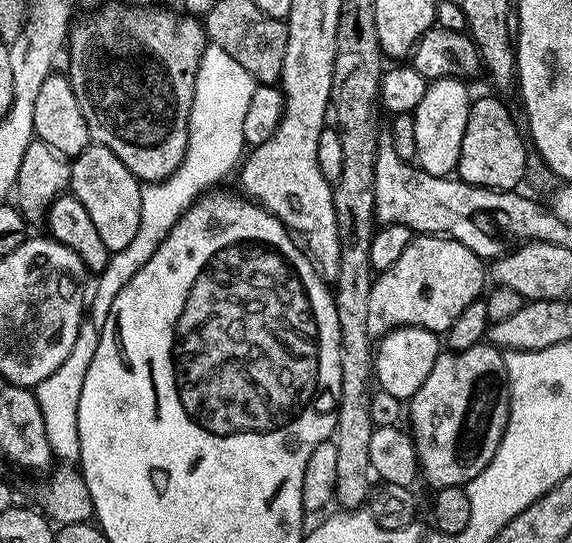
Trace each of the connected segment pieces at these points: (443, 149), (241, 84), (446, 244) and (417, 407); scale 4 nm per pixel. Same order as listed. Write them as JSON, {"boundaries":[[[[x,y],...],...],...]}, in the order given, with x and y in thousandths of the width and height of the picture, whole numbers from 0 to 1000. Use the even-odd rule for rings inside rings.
{"boundaries":[[[[781,140],[776,147],[757,147],[748,157],[738,188],[731,188],[724,208],[724,249],[731,276],[726,300],[745,320],[790,324],[808,276],[808,247],[815,247],[818,197],[827,179],[809,145]]],[[[374,77],[358,87],[350,107],[343,164],[336,182],[336,201],[329,219],[329,267],[322,297],[288,331],[266,335],[248,352],[248,409],[241,409],[241,431],[227,444],[227,453],[212,464],[191,470],[189,488],[166,510],[168,540],[157,545],[157,584],[164,600],[185,600],[185,586],[192,578],[192,564],[199,564],[199,549],[206,549],[206,534],[227,519],[238,499],[255,484],[276,460],[281,442],[311,409],[318,392],[336,378],[355,355],[365,352],[399,315],[421,300],[430,280],[423,223],[430,217],[430,203],[437,197],[437,180],[444,173],[449,153],[388,85]]],[[[729,433],[696,473],[696,483],[650,517],[640,562],[645,621],[663,622],[687,604],[743,604],[764,615],[781,613],[794,586],[822,556],[841,551],[848,536],[846,508],[850,516],[848,481],[808,453],[808,446],[780,435]]],[[[851,630],[806,648],[771,646],[745,703],[731,711],[731,726],[712,746],[710,773],[720,779],[717,801],[727,816],[734,877],[748,882],[757,901],[816,895],[864,843],[888,783],[881,657],[876,643]]]]}

